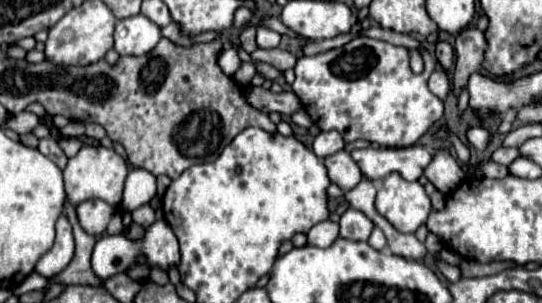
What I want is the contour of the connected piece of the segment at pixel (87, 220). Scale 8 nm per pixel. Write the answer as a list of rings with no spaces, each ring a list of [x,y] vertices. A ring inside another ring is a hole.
[[[89,199],[89,201],[83,201],[77,205],[77,217],[79,217],[81,227],[95,237],[105,233],[107,223],[113,213],[115,213],[115,209],[101,199]]]

